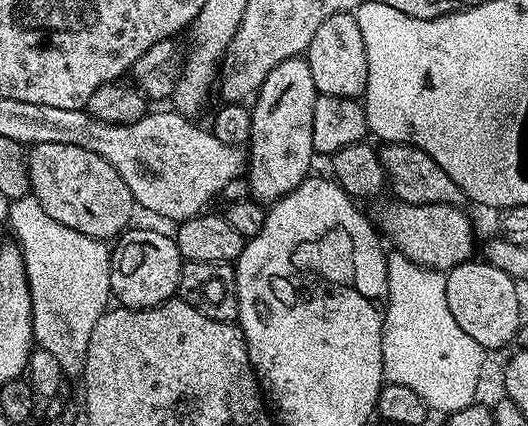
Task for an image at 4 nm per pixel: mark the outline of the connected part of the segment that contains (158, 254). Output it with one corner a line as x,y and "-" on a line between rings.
128,227
111,248
111,294
124,308
152,308
178,293
185,261
168,233
135,227

